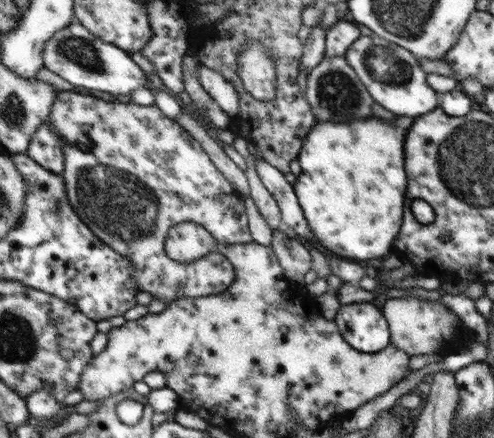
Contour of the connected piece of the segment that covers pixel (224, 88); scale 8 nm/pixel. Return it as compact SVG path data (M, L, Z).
M201 64L199 68L200 84L214 101L230 117L239 111L239 96L232 84L218 72Z

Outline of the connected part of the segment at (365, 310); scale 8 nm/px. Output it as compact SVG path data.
M372 302L341 305L333 321L345 342L363 354L380 352L391 345L387 320Z

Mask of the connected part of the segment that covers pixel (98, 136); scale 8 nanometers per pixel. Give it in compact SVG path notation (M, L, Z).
M62 91L55 96L51 106L49 120L52 129L61 136L61 147L64 155L64 168L62 181L65 183L65 189L72 210L90 227L90 230L101 238L108 246L111 246L116 252L119 252L124 258L128 259L132 266L133 272L131 277L137 284L140 291L149 292L154 299L162 300L167 305L182 297L205 297L207 294L224 293L227 288L234 282L235 268L233 264L226 259L222 253L214 252L209 259L198 260L193 262L176 262L166 256L165 238L168 231L179 222L195 222L204 226L208 232L216 239L226 245L246 244L252 242L253 238L249 231L249 218L246 209L240 199L240 193L226 180L226 177L216 168L211 158L206 154L202 145L196 141L182 126L178 125L174 119L166 117L162 110L153 103L152 105L142 106L130 103L121 103L120 101L104 101L94 95L84 95L74 91Z

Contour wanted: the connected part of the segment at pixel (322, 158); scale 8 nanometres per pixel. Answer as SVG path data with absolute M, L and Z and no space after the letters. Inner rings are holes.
M374 116L354 119L346 122L318 122L312 130L306 135L300 153L297 156L302 172L297 176L294 190L298 197L298 202L302 207L303 213L307 218L308 224L312 229L316 242L326 246L331 255L338 256L347 260L372 260L372 258L384 258L391 253L393 242L396 234L400 232L400 224L402 224L402 206L404 206L404 192L408 186L408 178L404 172L404 142L408 129L412 126L414 118L412 117L396 117L393 121L385 121Z

